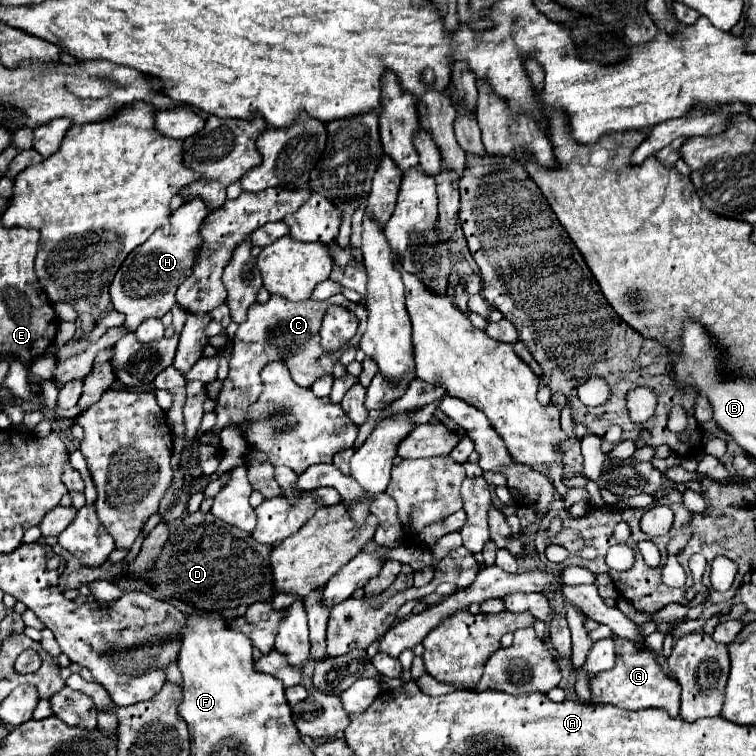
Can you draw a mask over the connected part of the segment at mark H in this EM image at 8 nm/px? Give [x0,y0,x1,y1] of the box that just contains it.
[110,198,212,332]

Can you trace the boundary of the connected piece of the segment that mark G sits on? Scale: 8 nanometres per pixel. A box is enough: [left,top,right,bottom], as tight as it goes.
[590,636,680,718]

